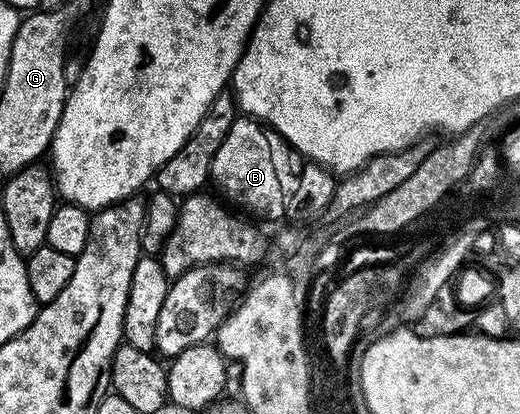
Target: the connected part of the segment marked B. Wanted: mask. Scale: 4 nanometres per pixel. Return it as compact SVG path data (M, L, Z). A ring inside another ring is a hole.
M240 116L230 132L226 132L226 140L222 140L214 156L211 181L217 182L225 194L223 197L233 207L241 206L236 208L245 215L253 214L248 215L253 219L283 219L288 208L288 197L296 187L298 166L297 163L292 163L292 158L294 159L292 147L278 131L267 124L261 124L257 119Z

